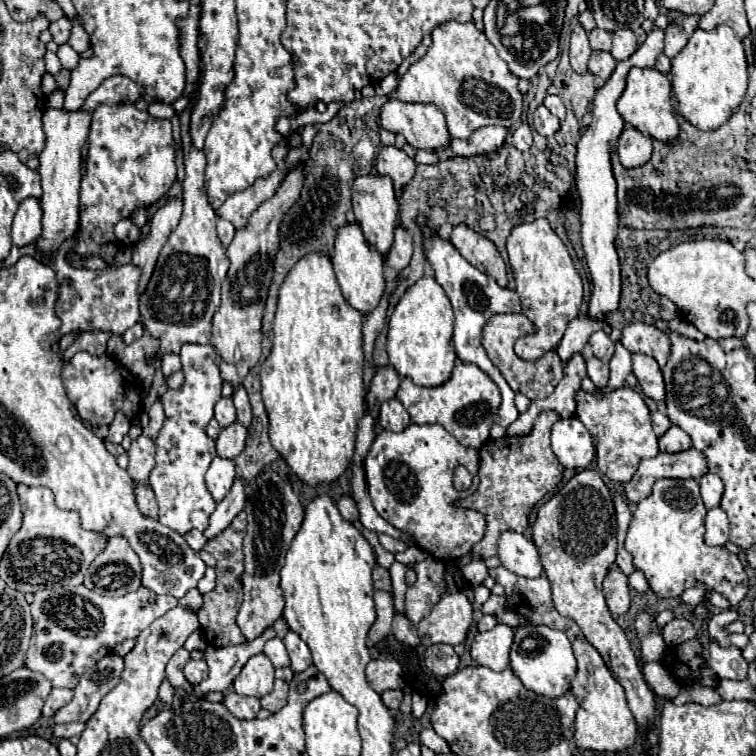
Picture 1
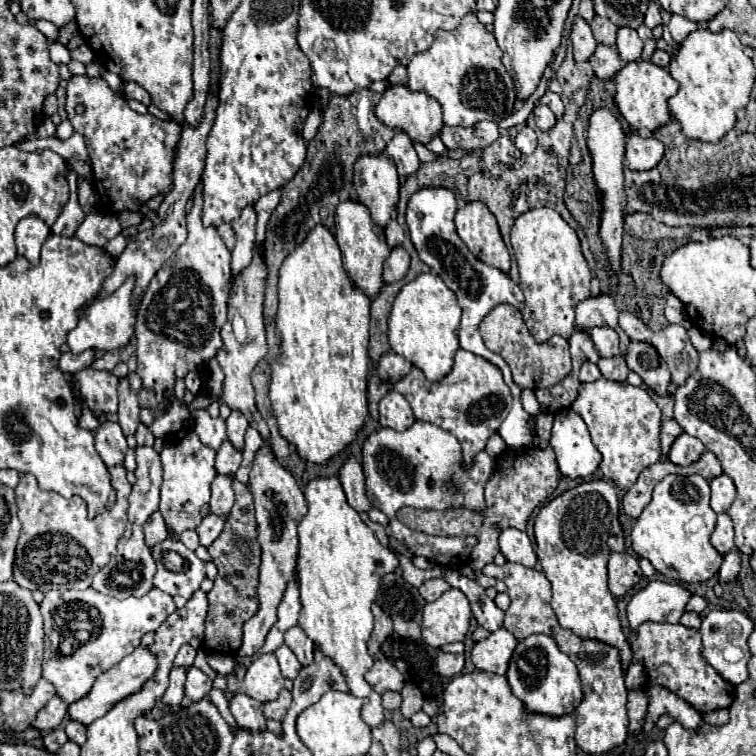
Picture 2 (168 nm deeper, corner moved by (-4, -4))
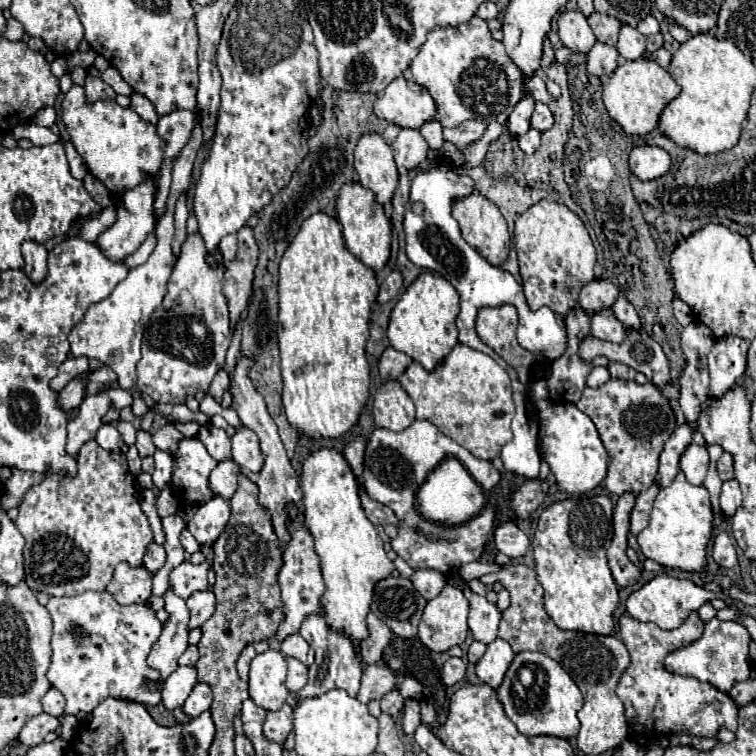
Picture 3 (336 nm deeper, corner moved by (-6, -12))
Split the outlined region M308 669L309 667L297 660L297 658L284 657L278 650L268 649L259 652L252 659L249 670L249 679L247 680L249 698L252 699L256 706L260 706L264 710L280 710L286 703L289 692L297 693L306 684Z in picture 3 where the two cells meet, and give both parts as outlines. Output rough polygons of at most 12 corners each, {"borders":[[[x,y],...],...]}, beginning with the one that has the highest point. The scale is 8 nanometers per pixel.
{"borders":[[[273,649],[259,652],[249,670],[249,698],[280,710],[289,694],[287,662]],[[285,657],[286,688],[297,693],[306,684],[309,667]]]}

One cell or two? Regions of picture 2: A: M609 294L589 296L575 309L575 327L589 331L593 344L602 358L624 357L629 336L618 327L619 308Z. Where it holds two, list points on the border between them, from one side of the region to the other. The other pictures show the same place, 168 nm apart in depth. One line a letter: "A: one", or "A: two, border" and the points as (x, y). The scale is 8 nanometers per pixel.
A: two, border (588, 330), (593, 326), (612, 327), (619, 337), (619, 350), (621, 354)

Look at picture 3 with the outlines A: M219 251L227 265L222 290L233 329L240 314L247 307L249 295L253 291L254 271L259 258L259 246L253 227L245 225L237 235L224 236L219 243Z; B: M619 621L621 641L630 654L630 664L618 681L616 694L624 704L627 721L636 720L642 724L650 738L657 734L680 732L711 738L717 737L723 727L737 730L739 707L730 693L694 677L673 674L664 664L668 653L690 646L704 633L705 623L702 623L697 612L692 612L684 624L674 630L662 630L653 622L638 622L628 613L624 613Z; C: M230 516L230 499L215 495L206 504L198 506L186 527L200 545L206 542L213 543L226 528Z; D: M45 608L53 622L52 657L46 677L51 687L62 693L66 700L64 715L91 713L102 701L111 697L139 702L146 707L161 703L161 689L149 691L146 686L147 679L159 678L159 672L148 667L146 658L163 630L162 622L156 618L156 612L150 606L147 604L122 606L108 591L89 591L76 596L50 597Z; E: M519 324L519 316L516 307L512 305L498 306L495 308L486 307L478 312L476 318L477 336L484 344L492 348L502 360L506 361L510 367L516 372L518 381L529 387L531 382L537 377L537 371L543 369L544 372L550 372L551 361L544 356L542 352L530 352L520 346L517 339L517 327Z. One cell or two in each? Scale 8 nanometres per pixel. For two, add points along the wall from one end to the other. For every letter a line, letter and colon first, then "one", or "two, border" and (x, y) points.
A: two, border (237, 235), (236, 253), (226, 264)
B: one
C: one
D: one
E: one

